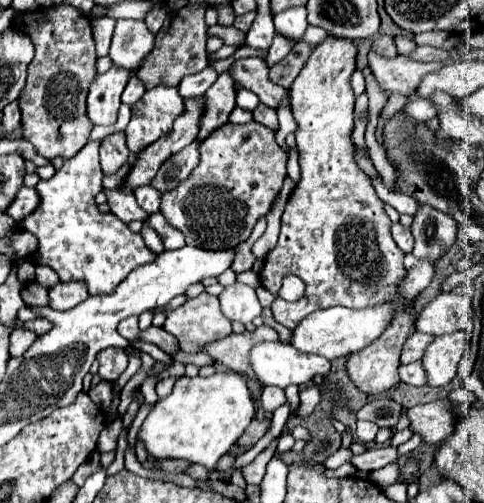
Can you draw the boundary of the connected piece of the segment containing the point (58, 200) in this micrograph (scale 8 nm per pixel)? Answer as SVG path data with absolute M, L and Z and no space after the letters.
M104 139L90 141L76 157L64 161L64 167L48 181L36 185L42 205L34 215L20 221L20 227L38 237L40 247L30 257L36 265L52 267L60 281L86 281L90 295L112 293L130 271L150 263L156 255L146 249L140 233L130 231L112 213L100 213L94 197L104 189L98 149Z

